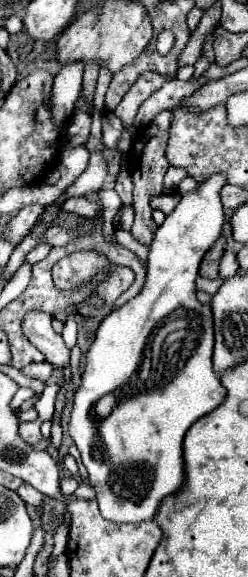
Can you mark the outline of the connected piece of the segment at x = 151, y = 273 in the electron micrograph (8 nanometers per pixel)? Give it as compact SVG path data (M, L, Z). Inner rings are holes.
M212 175L212 179L206 179L204 183L200 183L198 191L194 193L188 193L180 199L178 207L166 217L166 221L156 229L154 233L154 239L152 243L148 245L148 257L146 257L146 281L144 281L144 287L140 289L140 293L136 297L132 297L128 303L124 303L122 307L114 309L108 317L104 317L104 321L100 323L98 331L96 331L96 339L92 341L88 353L86 353L86 365L84 365L84 371L82 371L82 383L78 387L78 391L74 393L74 407L72 407L72 419L68 423L68 433L74 441L74 445L78 447L80 455L82 455L82 463L84 467L88 469L88 481L90 485L96 489L96 501L100 505L100 513L104 519L108 521L116 521L116 523L140 523L140 521L148 521L156 515L158 511L158 505L160 501L166 497L166 495L172 495L176 491L180 491L182 483L184 483L184 459L182 459L182 439L186 435L186 431L204 415L212 413L218 405L222 405L222 401L226 399L226 389L224 385L220 383L218 375L214 373L212 369L212 349L214 349L214 319L212 319L212 307L210 303L208 305L202 305L198 299L196 299L196 277L198 277L198 267L200 267L200 261L202 257L206 255L206 251L212 247L212 243L220 237L222 233L222 225L224 225L224 207L222 207L222 201L220 201L220 187L226 185L226 177L224 175ZM108 393L116 393L116 407L112 409L112 413L104 419L98 419L94 415L94 403L108 395ZM96 443L102 443L104 445L104 453L108 459L94 459L92 455L92 449L96 447Z

